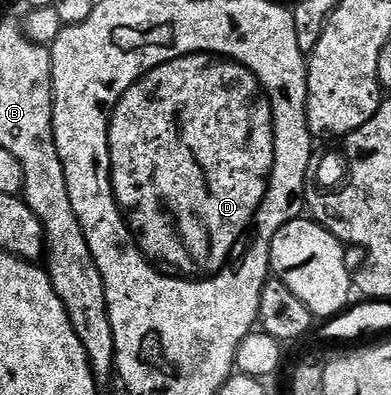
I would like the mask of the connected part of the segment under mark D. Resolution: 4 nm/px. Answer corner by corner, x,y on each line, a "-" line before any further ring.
194,54
191,56
180,56
166,64
160,64
158,68
150,70
146,76
140,76
133,85
119,98
119,102
113,108
113,116
109,119
109,157
111,158
111,182
113,183
113,193
117,199
117,204
121,207
121,213
124,214
129,228
133,231
133,236
137,240
137,247
142,249
154,264
164,266
170,273
180,274
185,278
204,278
212,276
221,271
230,263
229,255
233,252
233,247
241,240
241,235
246,235
247,229
254,223
259,206
265,197
265,191
269,185
269,176
273,173
273,163
275,162
275,138
273,137
273,111
269,105
269,97
265,95
265,90
260,82
253,77
252,72
248,72
242,64
235,64
231,60
224,59
212,54

